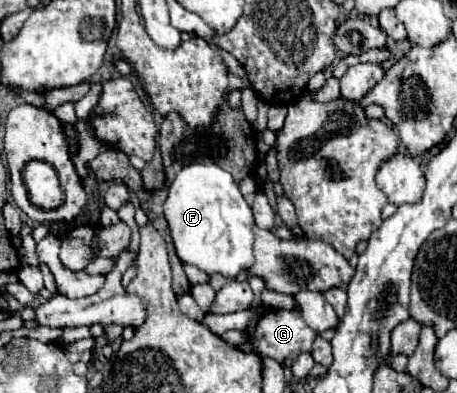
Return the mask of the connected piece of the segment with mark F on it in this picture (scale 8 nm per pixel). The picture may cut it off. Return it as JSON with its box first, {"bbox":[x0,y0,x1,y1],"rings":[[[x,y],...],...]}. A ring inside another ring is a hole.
{"bbox":[165,160,255,278],"rings":[[[206,160],[203,164],[189,164],[177,172],[175,180],[169,186],[169,196],[165,200],[165,218],[169,222],[171,238],[175,244],[175,252],[185,264],[193,264],[199,270],[211,274],[221,274],[225,278],[237,278],[239,272],[247,272],[255,258],[253,258],[253,210],[245,202],[239,192],[239,184],[231,178],[227,170],[217,166],[216,162]]]}

